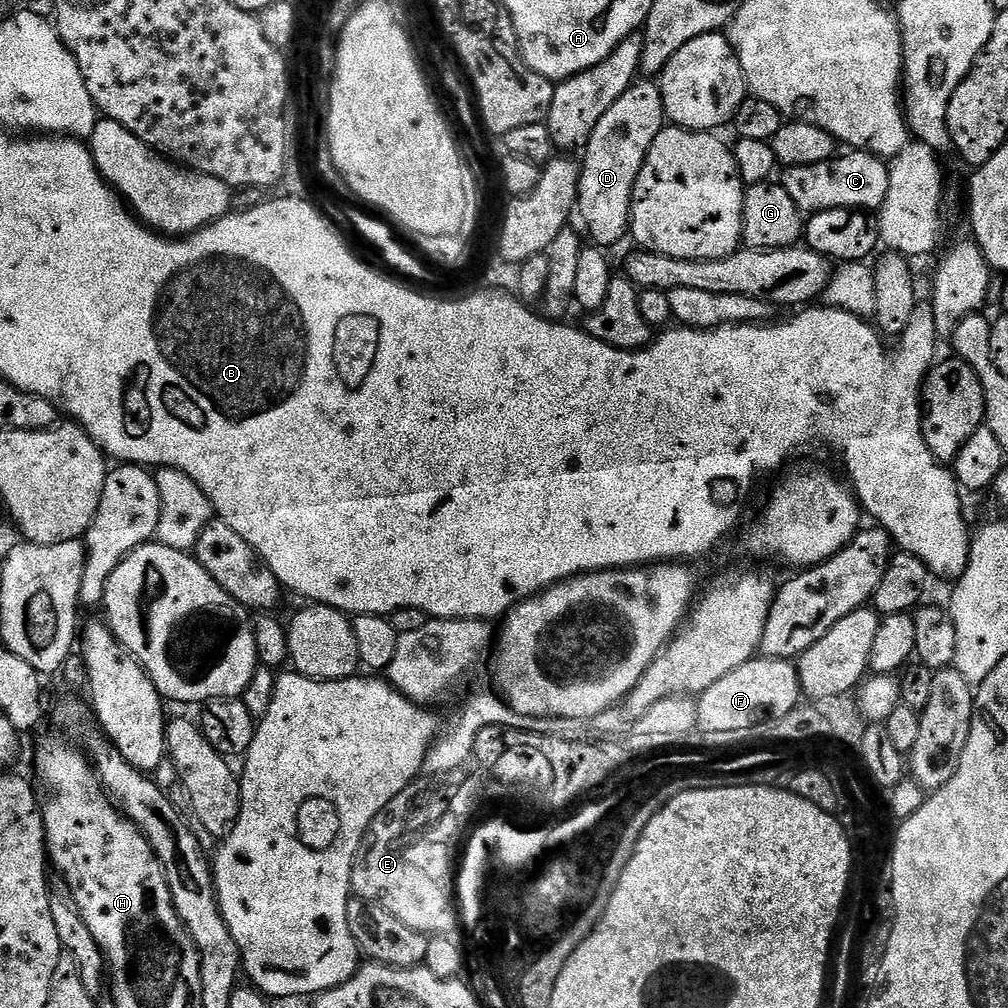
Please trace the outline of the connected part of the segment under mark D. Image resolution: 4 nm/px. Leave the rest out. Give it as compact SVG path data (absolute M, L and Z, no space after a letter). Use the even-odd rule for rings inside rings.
M648 78L630 85L626 94L622 94L622 98L618 98L618 102L614 102L614 106L606 110L606 114L602 114L598 126L594 126L594 134L590 134L588 143L582 149L584 160L582 159L580 164L580 198L578 201L578 216L584 219L584 224L588 227L589 234L592 235L593 245L616 244L623 236L629 235L634 182L642 170L644 159L654 138L658 138L658 134L665 126L666 117L660 85Z

